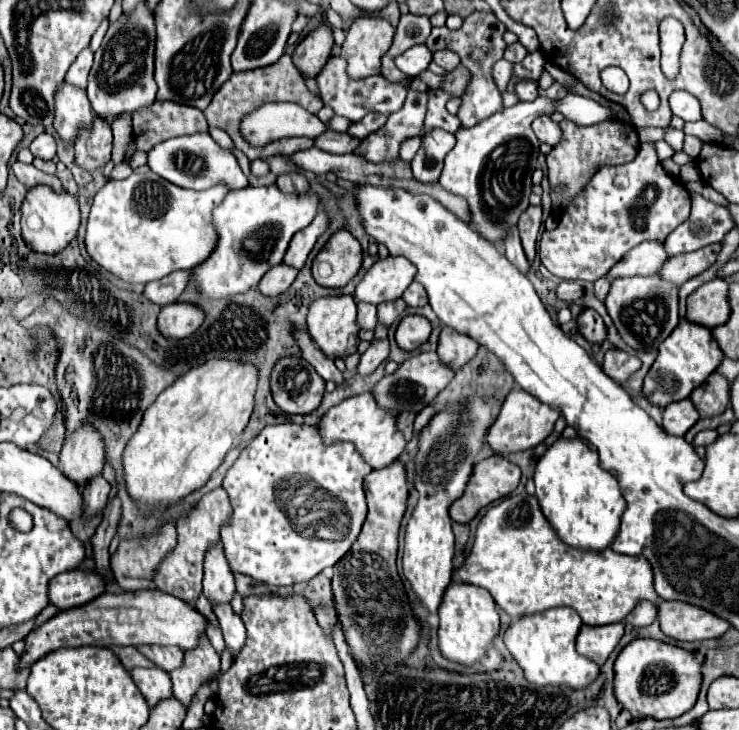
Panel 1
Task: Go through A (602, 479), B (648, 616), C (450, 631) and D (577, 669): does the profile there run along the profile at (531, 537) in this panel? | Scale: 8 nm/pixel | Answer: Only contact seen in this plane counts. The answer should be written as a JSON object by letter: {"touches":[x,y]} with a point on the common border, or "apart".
{"A":{"touches":[559,535]},"B":{"touches":[635,606]},"C":{"touches":[480,587]},"D":{"touches":[552,608]}}

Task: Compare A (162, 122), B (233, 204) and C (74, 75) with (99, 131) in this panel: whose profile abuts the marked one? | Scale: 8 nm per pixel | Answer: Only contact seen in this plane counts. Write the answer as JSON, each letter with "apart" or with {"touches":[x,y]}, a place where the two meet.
{"A":"apart","B":"apart","C":"apart"}

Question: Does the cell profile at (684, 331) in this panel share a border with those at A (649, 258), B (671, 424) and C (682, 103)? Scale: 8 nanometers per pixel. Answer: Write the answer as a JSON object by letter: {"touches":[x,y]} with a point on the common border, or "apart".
{"A":"apart","B":{"touches":[675,401]},"C":"apart"}

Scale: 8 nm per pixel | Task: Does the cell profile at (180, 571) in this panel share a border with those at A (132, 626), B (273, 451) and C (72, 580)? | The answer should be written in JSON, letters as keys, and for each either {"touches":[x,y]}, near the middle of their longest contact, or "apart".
{"A":{"touches":[172,595]},"B":{"touches":[230,509]},"C":"apart"}

